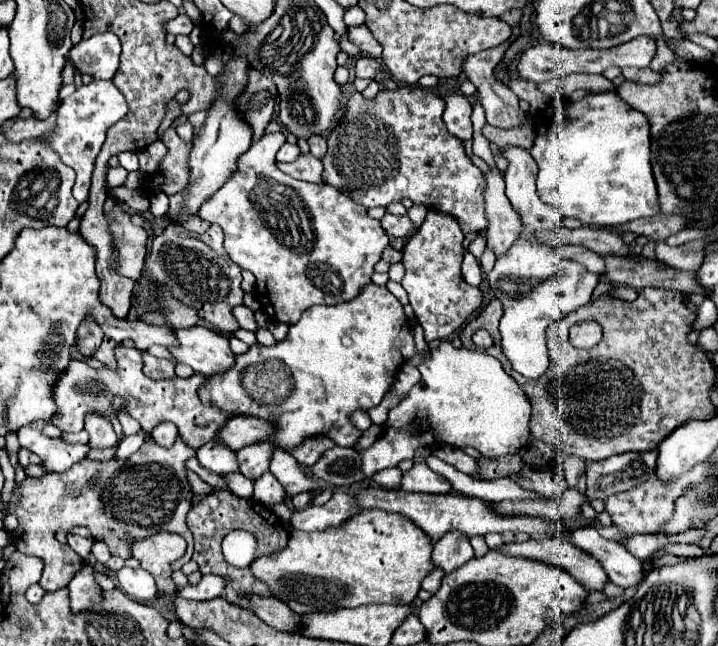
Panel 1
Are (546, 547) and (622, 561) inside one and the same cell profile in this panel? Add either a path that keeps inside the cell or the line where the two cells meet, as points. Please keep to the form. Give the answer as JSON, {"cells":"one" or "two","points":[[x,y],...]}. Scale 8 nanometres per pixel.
{"cells":"two","points":[[564,535],[573,546],[584,550],[599,562],[608,576],[608,581]]}

